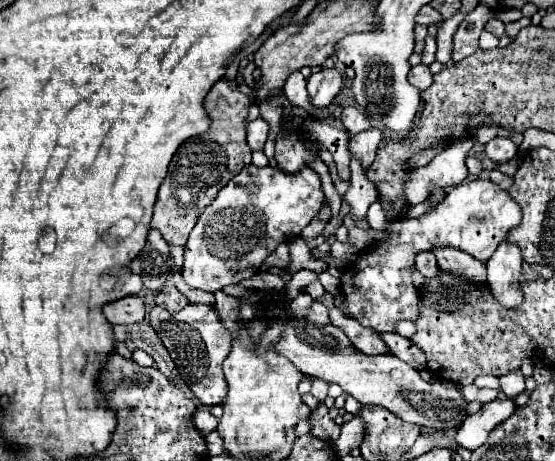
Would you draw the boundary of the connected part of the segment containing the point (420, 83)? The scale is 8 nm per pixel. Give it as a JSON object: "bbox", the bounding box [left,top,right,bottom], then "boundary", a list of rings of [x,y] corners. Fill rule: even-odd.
{"bbox":[407,64,433,90],"boundary":[[[419,64],[419,66],[413,66],[413,70],[409,72],[407,80],[411,82],[411,86],[415,86],[415,88],[419,88],[419,90],[425,90],[425,88],[431,86],[431,82],[433,82],[433,74],[429,72],[427,66]]]}

